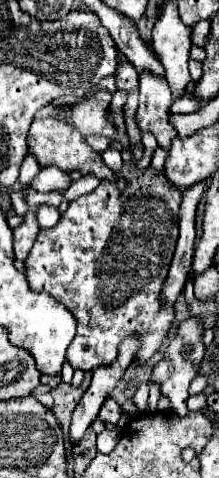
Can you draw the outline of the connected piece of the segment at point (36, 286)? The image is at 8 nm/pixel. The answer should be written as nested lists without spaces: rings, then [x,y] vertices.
[[[134,161],[124,163],[122,171],[116,175],[128,179],[128,189],[124,189],[124,193],[120,193],[120,189],[116,189],[116,185],[110,181],[100,181],[92,193],[72,201],[54,227],[38,231],[38,237],[26,259],[26,279],[30,289],[34,293],[50,293],[56,301],[66,305],[66,309],[78,321],[78,333],[68,347],[68,363],[72,369],[80,371],[94,371],[96,367],[112,365],[118,357],[120,343],[128,335],[134,335],[140,341],[134,363],[146,363],[158,353],[174,323],[174,305],[162,305],[160,293],[168,275],[172,253],[176,249],[180,191],[170,185],[164,173],[154,173],[152,169],[142,173],[136,169]]]

